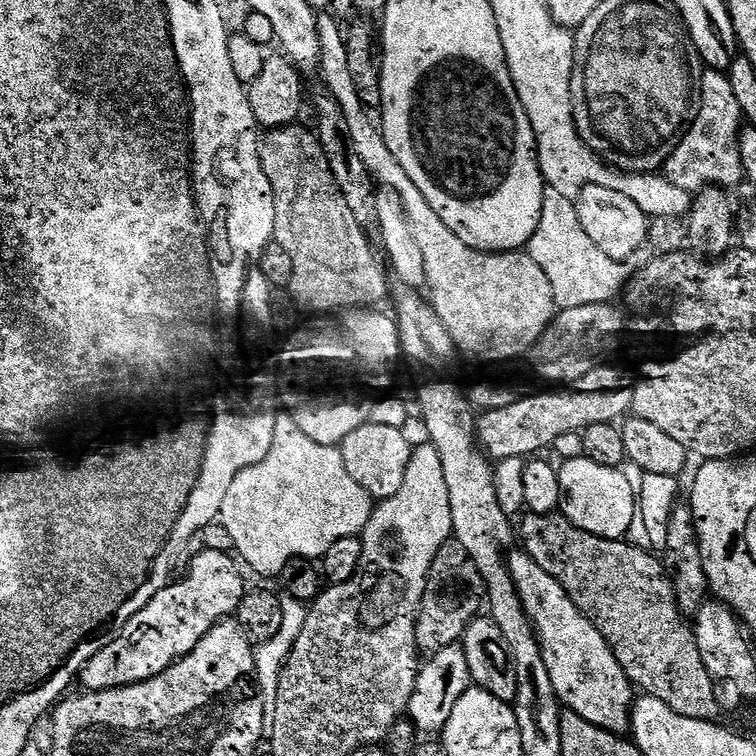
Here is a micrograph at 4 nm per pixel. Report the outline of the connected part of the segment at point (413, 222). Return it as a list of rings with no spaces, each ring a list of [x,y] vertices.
[[[328,12],[317,15],[316,26],[319,34],[320,67],[318,76],[324,79],[327,95],[333,96],[342,106],[342,114],[346,114],[346,122],[350,130],[350,142],[352,143],[352,155],[362,158],[366,170],[376,181],[377,185],[389,188],[397,192],[402,206],[405,208],[406,218],[413,230],[414,239],[418,242],[419,249],[422,250],[423,261],[425,262],[427,295],[430,297],[432,308],[442,318],[442,326],[450,330],[450,338],[456,343],[457,349],[464,352],[472,360],[485,360],[485,365],[495,366],[501,362],[512,362],[523,357],[532,351],[532,348],[542,338],[542,334],[548,328],[552,317],[556,315],[558,309],[554,302],[554,290],[550,290],[550,281],[546,279],[546,274],[534,258],[530,258],[527,251],[518,252],[479,252],[473,248],[468,248],[438,214],[426,202],[422,190],[410,182],[410,174],[402,170],[402,162],[390,154],[390,146],[386,146],[384,133],[380,128],[376,128],[367,118],[368,109],[358,98],[358,93],[354,91],[354,81],[350,78],[350,65],[348,53],[345,48],[345,35],[342,28],[338,26],[339,21]]]

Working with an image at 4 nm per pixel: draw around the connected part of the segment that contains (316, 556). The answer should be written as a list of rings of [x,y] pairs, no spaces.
[[[280,414],[274,422],[274,442],[270,442],[270,454],[266,454],[262,462],[242,470],[242,474],[230,482],[230,490],[226,490],[226,498],[222,498],[218,523],[230,533],[230,538],[234,538],[235,555],[245,565],[248,563],[260,576],[276,578],[286,562],[299,559],[319,561],[326,550],[338,542],[338,538],[360,536],[370,522],[373,507],[372,496],[366,494],[354,478],[350,478],[339,447],[306,438],[291,414]]]

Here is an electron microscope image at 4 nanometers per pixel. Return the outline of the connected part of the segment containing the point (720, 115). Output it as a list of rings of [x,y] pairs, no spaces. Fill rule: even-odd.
[[[720,70],[705,71],[700,83],[700,109],[696,121],[680,140],[674,154],[670,154],[666,165],[668,181],[693,194],[713,186],[732,190],[736,183],[744,180],[740,157],[740,129],[744,123],[738,98],[734,98],[727,75]]]

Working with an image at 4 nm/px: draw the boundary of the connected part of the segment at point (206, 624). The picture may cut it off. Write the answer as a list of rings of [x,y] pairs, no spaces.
[[[205,550],[191,557],[190,563],[192,565],[189,566],[184,580],[178,581],[177,584],[165,583],[153,594],[152,600],[146,602],[146,606],[142,606],[142,610],[138,610],[138,614],[134,614],[134,618],[130,618],[130,622],[126,622],[126,626],[109,640],[105,648],[98,650],[98,654],[94,654],[94,658],[90,658],[90,662],[78,677],[81,689],[101,692],[146,682],[150,678],[162,674],[171,664],[176,664],[186,654],[190,654],[194,650],[194,646],[198,646],[198,642],[202,642],[202,638],[206,638],[206,634],[210,634],[214,625],[229,619],[239,609],[240,603],[244,601],[246,595],[246,587],[244,588],[244,576],[240,573],[241,565],[229,553]]]

